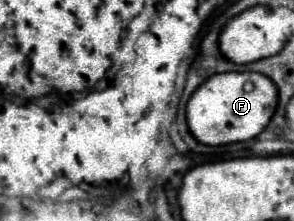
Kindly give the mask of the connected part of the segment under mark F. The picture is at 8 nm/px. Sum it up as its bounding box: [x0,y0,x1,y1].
[186,73,278,145]

